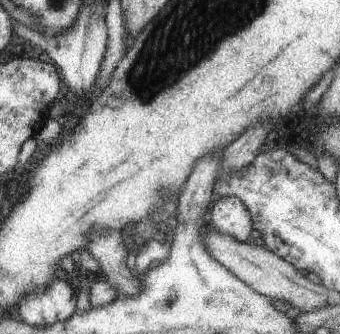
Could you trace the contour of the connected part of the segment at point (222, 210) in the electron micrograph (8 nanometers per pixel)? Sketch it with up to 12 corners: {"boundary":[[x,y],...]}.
{"boundary":[[236,197],[216,199],[207,223],[243,243],[255,234],[248,209]]}

